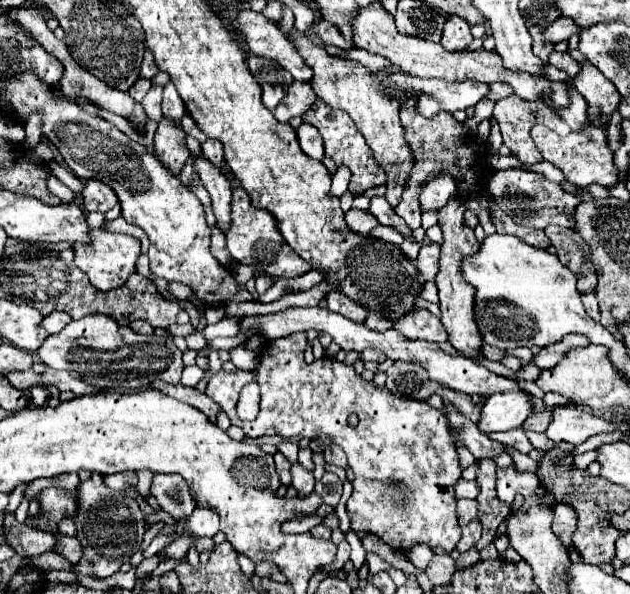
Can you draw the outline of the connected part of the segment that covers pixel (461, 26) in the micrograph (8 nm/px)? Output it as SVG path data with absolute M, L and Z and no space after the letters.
M450 16L444 24L442 46L446 46L446 50L466 50L470 42L472 42L472 34L468 22L458 16Z

